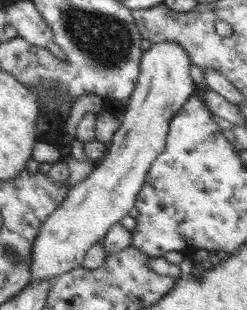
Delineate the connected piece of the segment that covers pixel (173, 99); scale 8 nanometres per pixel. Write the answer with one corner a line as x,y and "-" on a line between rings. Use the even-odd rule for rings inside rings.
173,40
154,42
143,54
139,81
127,107
119,114
121,127
107,154
86,179
70,189
58,211
42,226
33,248
31,283
52,280
83,267
88,251
136,207
154,161
165,151
172,119
196,92
190,76
192,64
189,52

